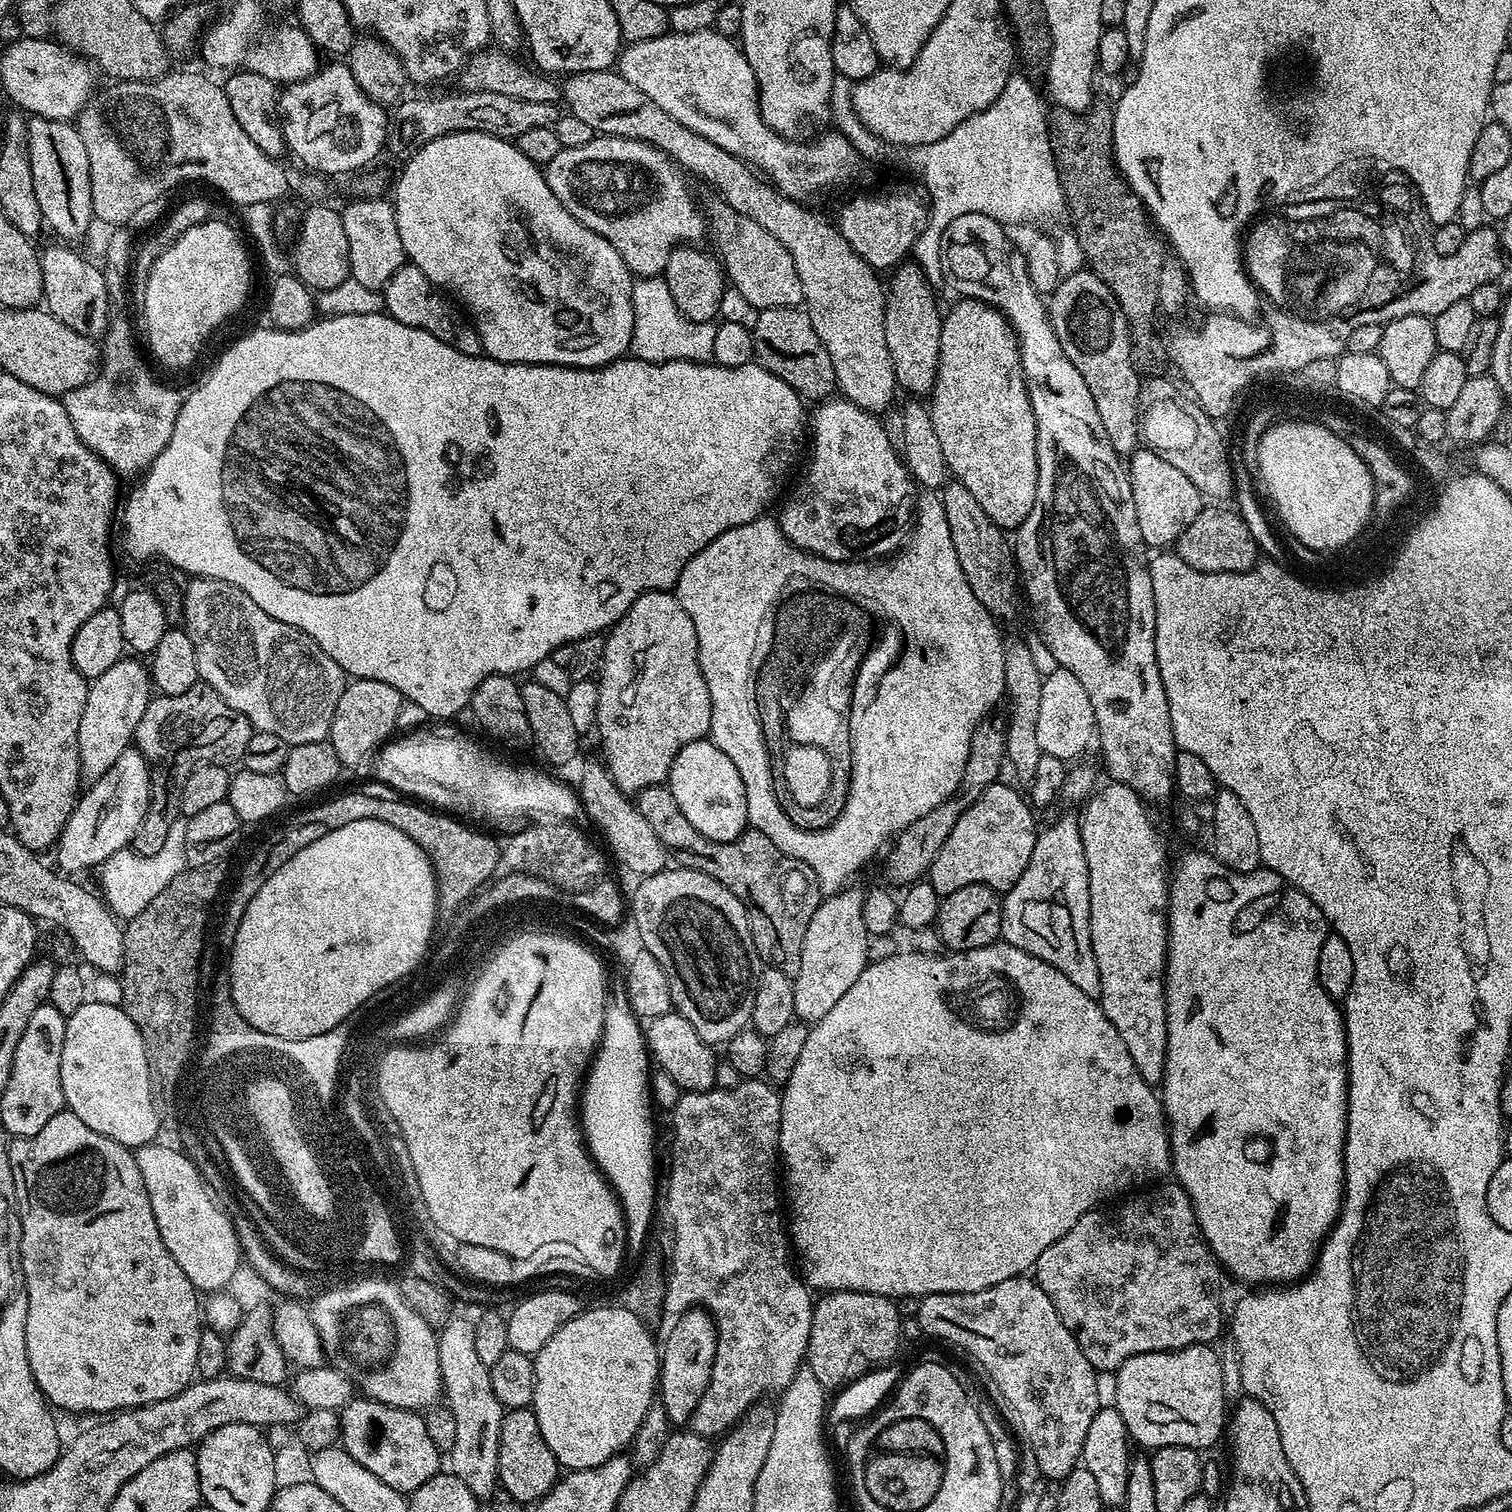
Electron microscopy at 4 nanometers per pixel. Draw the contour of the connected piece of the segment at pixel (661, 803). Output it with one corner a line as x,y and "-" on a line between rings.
655,784
635,793
634,803
677,865
710,874
710,878
722,882
730,894
764,915
768,924
757,923
754,928
759,959
769,968
796,973
798,966
802,966
802,938
806,938
806,926
810,926
810,918
814,918
814,910
818,910
822,899
822,889
814,870
810,870
806,862
782,854
782,850
758,830
746,830
730,842
714,842
698,834
698,830
690,826
686,814
678,810
678,802
674,802
664,784

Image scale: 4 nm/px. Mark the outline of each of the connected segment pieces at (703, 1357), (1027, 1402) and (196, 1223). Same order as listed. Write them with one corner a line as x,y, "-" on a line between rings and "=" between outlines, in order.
693,1306
683,1309
679,1313
676,1325
668,1332
668,1337
662,1340
662,1351
660,1354
660,1382
658,1385
659,1403
664,1403
664,1412
672,1426
684,1426
689,1423
698,1406
702,1402
702,1394
706,1394
706,1386
710,1386
710,1374
714,1370
714,1354
718,1346
718,1334
714,1318
705,1308
=
1027,1275
1006,1278
998,1286
990,1286
977,1292
939,1292
920,1297
921,1305
916,1316
925,1337
941,1336
969,1352
984,1367
1000,1396
1012,1407
1016,1424
1029,1444
1030,1453
1038,1460
1038,1470
1049,1481
1059,1482
1070,1470
1081,1463
1084,1455
1086,1433
1094,1414
1102,1407
1100,1388
1096,1385
1098,1373
1086,1362
1086,1354
1078,1346
1074,1334
1066,1330
1054,1302
1046,1298
1046,1290
=
160,1143
144,1144
134,1152
138,1162
138,1174
142,1174
142,1182
150,1198
150,1210
154,1210
154,1222
158,1222
158,1234
162,1234
162,1242
166,1242
166,1250
174,1254
174,1262
182,1266
182,1274
190,1278
197,1293
219,1293
229,1287
234,1272
242,1263
240,1240
236,1237
236,1228
232,1225
231,1218
216,1205
215,1198
208,1193
209,1185
191,1157
179,1147
171,1148
168,1144

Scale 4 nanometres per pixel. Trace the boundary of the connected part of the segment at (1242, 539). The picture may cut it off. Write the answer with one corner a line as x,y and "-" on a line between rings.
1216,504
1201,507
1198,518
1194,518
1176,540
1176,555
1191,569
1200,573
1242,573
1254,568
1259,561
1259,546
1244,520
1237,511
1224,507

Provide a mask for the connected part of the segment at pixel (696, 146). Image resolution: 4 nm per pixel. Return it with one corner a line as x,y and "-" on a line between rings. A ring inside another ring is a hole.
603,68
574,72
563,77
562,89
563,103
568,103
567,111
571,115
582,118
582,122
586,122
586,126
590,126
593,133
653,144
655,148
675,160
685,173
693,177
696,175
698,179
713,184
720,191
717,192
719,199
725,200
731,208
738,210
746,218
758,222
762,230
774,234
774,238
778,238
778,242
782,242
782,246
790,250
790,258
794,258
794,270
798,270
798,282
802,282
803,307
814,326
814,334
818,334
818,338
822,339
822,344
830,354
839,393
867,412
884,413
883,411
891,404
895,392
898,392
895,372
884,336
886,290
883,282
881,284
878,278
879,273
854,252
853,247
842,236
840,229
830,220
826,221
822,213
811,212
807,203
791,200
788,196
777,192
767,179
757,175
749,165
734,154
722,150
722,146
714,146
710,138
702,138
702,134
694,134
694,130
670,118
670,114
666,114
662,106
656,105
649,96
642,94
638,86
626,82
626,78
622,78
619,71

